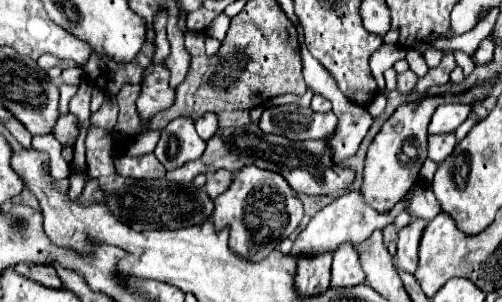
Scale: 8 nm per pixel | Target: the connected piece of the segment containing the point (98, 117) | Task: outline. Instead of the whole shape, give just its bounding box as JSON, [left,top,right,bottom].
[91,100,119,130]

